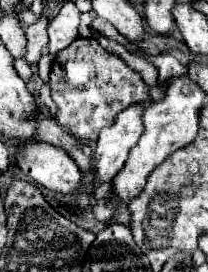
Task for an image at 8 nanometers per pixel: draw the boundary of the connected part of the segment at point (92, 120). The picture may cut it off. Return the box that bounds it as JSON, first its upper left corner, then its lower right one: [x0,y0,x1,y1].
[50,39,150,143]

